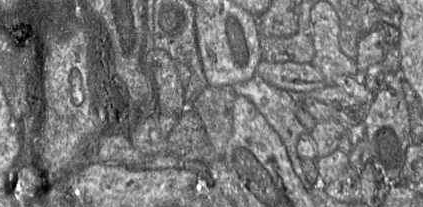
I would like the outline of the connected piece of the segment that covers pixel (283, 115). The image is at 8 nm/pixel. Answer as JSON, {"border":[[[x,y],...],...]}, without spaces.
{"border":[[[255,74],[251,79],[235,83],[231,87],[237,94],[247,98],[265,118],[273,130],[280,136],[284,146],[286,147],[294,172],[301,179],[305,188],[311,190],[311,186],[314,187],[315,184],[311,183],[310,185],[307,182],[301,165],[301,157],[297,153],[296,149],[300,136],[308,132],[296,116],[297,96],[289,91],[268,84],[257,74]]]}

